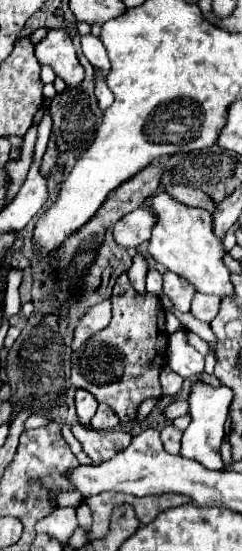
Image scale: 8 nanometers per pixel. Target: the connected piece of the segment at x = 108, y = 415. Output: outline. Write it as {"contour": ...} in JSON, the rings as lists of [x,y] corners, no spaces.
{"contour":[[[99,405],[95,417],[91,419],[91,427],[95,431],[109,431],[115,429],[117,425],[119,425],[119,417],[107,405]]]}

